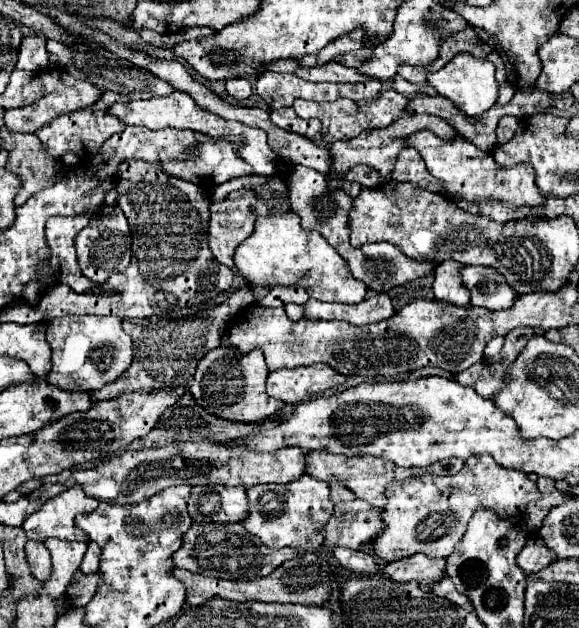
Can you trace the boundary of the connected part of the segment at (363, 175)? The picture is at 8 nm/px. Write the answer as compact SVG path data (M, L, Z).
M359 165L359 167L345 173L345 181L349 181L349 183L355 181L361 187L371 187L373 189L373 187L379 185L379 173L371 167L367 167L367 165Z

